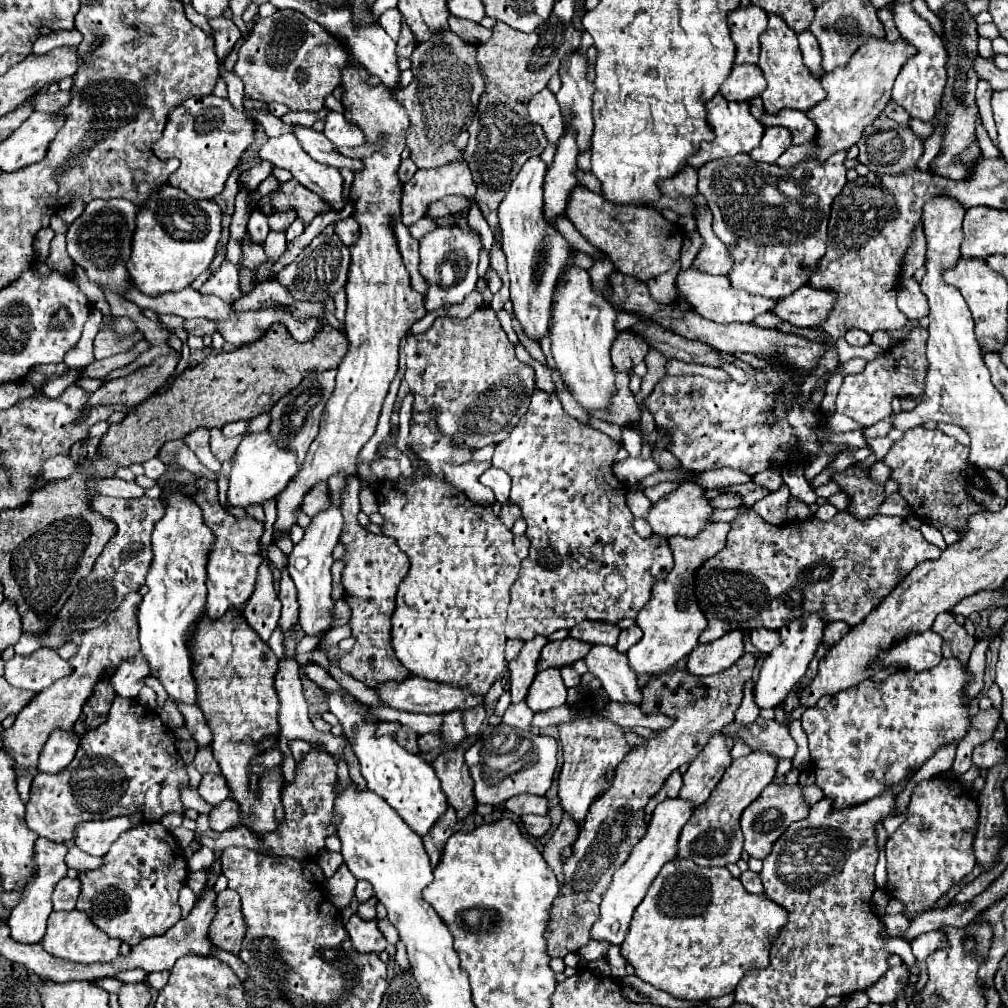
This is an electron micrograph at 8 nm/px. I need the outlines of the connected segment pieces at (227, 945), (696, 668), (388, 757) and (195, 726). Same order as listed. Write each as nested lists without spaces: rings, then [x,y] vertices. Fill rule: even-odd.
[[[224,889],[216,897],[216,915],[210,925],[210,939],[218,949],[238,955],[244,933],[246,923],[242,919],[238,893],[232,889]]]
[[[730,631],[712,643],[698,645],[690,657],[686,669],[692,675],[714,675],[732,667],[744,655],[744,631]]]
[[[326,691],[328,699],[328,711],[334,713],[342,725],[342,731],[346,735],[346,741],[350,743],[352,751],[356,753],[360,761],[360,771],[376,795],[382,795],[386,803],[408,823],[412,831],[418,835],[426,835],[430,827],[444,815],[448,803],[446,795],[440,789],[440,779],[436,777],[432,765],[428,765],[420,755],[408,753],[404,747],[396,743],[396,735],[376,735],[376,727],[380,723],[378,717],[368,715],[362,705],[348,705],[338,691]]]
[[[178,703],[178,711],[182,713],[186,729],[194,735],[194,739],[198,741],[198,745],[200,747],[208,747],[212,743],[212,733],[210,733],[210,727],[208,727],[206,719],[204,719],[202,709]]]

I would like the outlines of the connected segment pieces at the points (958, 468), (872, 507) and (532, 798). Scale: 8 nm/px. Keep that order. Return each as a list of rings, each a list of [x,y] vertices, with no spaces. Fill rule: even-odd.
[[[924,427],[908,429],[902,439],[898,439],[888,451],[886,465],[892,467],[892,479],[900,483],[900,495],[910,503],[916,517],[924,523],[940,527],[948,525],[952,529],[964,529],[968,515],[976,511],[984,511],[982,505],[972,501],[966,495],[966,479],[974,473],[974,481],[980,489],[988,489],[986,481],[976,473],[976,469],[968,463],[968,447],[960,445],[954,437],[944,435],[942,431],[930,431]]]
[[[852,465],[830,477],[842,493],[850,497],[848,513],[860,521],[878,515],[878,507],[884,501],[884,483],[870,479],[870,465]]]
[[[514,795],[512,799],[508,799],[504,803],[504,807],[514,813],[514,815],[524,815],[524,813],[534,813],[534,815],[546,815],[548,813],[548,805],[546,805],[546,797],[538,797],[538,795]]]

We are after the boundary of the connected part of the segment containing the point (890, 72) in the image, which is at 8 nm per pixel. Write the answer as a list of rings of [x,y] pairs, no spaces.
[[[868,39],[850,57],[850,63],[846,63],[846,67],[836,67],[834,71],[824,73],[820,77],[820,83],[826,91],[826,99],[814,105],[810,111],[806,111],[810,121],[818,127],[818,137],[814,135],[814,143],[808,143],[804,147],[786,149],[776,165],[788,171],[810,159],[824,163],[830,155],[844,149],[848,151],[860,139],[862,129],[884,111],[896,75],[900,73],[906,59],[910,59],[914,53],[914,47],[910,47],[902,39],[898,39],[896,43],[890,43],[888,39]]]

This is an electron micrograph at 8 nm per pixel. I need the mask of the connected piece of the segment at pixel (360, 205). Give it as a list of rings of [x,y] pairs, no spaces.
[[[348,55],[348,73],[342,75],[342,105],[344,105],[344,115],[348,123],[354,123],[356,127],[362,129],[366,143],[376,143],[382,139],[382,145],[374,155],[362,159],[366,167],[362,171],[354,173],[352,189],[350,189],[350,201],[354,201],[354,213],[352,217],[360,225],[360,235],[356,243],[350,245],[350,271],[348,271],[348,283],[346,283],[346,293],[348,293],[348,311],[346,311],[346,339],[348,339],[348,351],[342,357],[342,363],[338,365],[338,375],[336,375],[336,389],[330,397],[330,401],[324,407],[322,419],[320,419],[320,433],[314,439],[314,443],[308,449],[308,455],[302,463],[300,473],[292,483],[276,497],[276,509],[278,517],[274,523],[274,541],[278,533],[290,533],[290,527],[296,523],[296,511],[302,507],[302,495],[310,491],[316,483],[322,483],[330,479],[330,475],[336,475],[338,471],[346,471],[346,475],[356,473],[356,457],[360,449],[368,443],[368,439],[376,431],[376,423],[380,417],[380,409],[384,403],[384,397],[388,393],[388,387],[398,371],[398,353],[396,349],[400,347],[400,339],[406,335],[406,331],[426,315],[424,309],[424,297],[410,289],[408,281],[408,271],[402,263],[402,255],[398,251],[398,243],[394,239],[394,223],[400,221],[400,197],[402,197],[402,181],[398,179],[398,167],[402,163],[400,153],[404,149],[404,133],[406,127],[410,125],[410,119],[406,115],[406,109],[394,101],[392,91],[384,85],[370,85],[368,71],[352,57]]]

